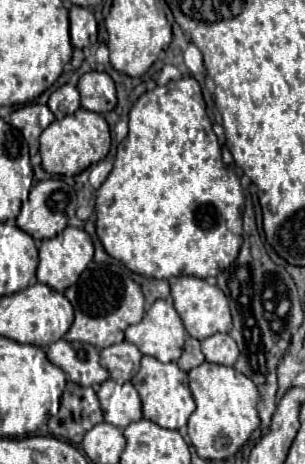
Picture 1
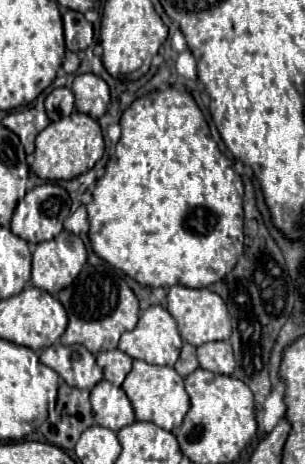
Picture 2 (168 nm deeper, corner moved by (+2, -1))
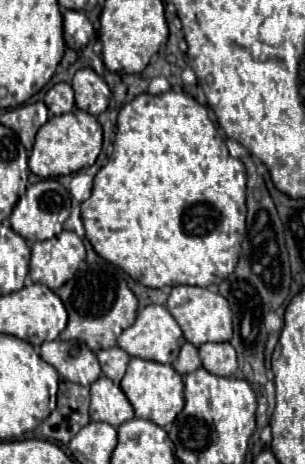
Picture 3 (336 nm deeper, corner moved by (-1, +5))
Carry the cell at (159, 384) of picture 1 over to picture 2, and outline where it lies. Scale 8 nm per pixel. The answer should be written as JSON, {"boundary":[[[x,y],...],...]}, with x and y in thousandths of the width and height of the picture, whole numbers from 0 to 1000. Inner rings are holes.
{"boundary":[[[443,778],[430,804],[416,808],[416,817],[403,821],[397,834],[410,838],[423,864],[443,881],[449,907],[495,907],[541,929],[587,920],[626,877],[620,851],[600,834],[600,813],[567,791],[521,791],[521,787],[482,782],[482,778]]]}

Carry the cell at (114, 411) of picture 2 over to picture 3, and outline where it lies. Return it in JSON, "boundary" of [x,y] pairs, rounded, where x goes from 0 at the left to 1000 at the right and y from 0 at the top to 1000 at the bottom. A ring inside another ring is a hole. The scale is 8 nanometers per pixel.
{"boundary":[[[321,813],[321,821],[295,830],[295,899],[302,907],[387,920],[439,899],[439,881],[387,830],[354,813]]]}

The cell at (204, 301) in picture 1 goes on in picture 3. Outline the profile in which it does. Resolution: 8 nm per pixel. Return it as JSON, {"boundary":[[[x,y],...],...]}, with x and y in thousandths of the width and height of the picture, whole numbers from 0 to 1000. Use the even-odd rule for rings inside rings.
{"boundary":[[[577,614],[557,627],[557,640],[544,649],[551,670],[590,700],[610,735],[623,735],[636,748],[656,748],[662,739],[702,735],[754,735],[764,722],[761,668],[748,649],[721,631],[695,631],[689,623],[669,619],[630,619],[630,614]]]}

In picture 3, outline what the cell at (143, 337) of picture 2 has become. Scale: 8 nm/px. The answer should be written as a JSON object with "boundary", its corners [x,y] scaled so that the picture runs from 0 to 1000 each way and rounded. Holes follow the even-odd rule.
{"boundary":[[[485,657],[452,675],[439,700],[400,713],[400,722],[387,726],[387,748],[426,761],[426,769],[459,769],[511,782],[564,782],[590,761],[597,735],[603,735],[597,709],[570,692],[570,683],[551,675],[551,666],[538,666],[531,657]]]}

